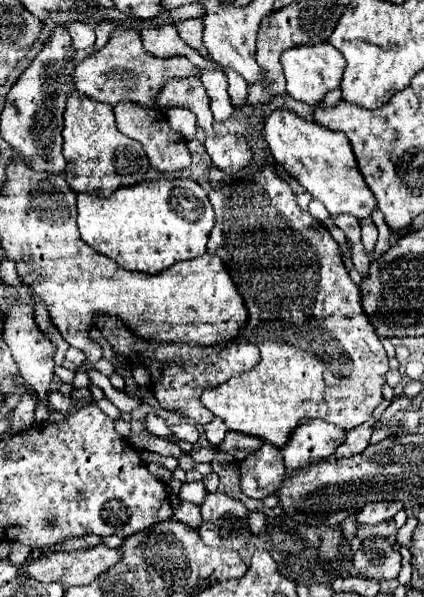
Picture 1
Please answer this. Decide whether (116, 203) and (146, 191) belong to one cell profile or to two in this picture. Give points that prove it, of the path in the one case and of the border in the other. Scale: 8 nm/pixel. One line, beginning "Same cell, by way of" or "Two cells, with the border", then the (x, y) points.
Same cell, by way of (118, 206)

